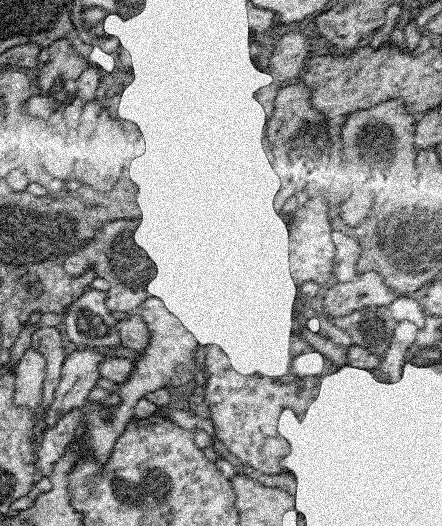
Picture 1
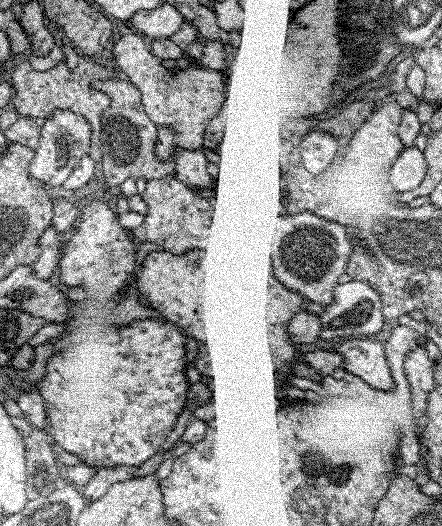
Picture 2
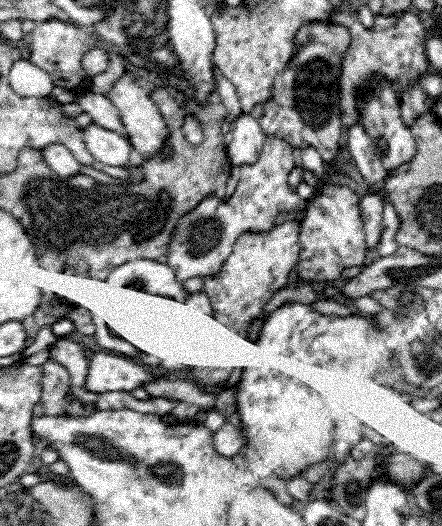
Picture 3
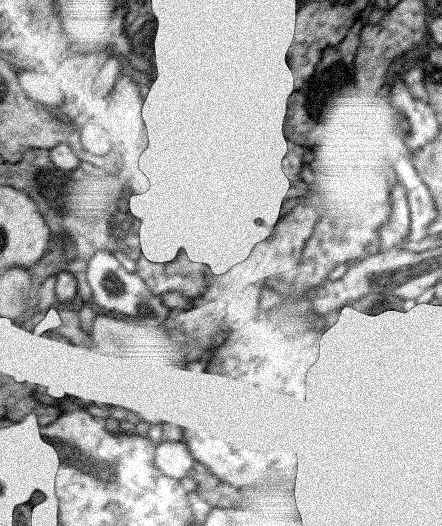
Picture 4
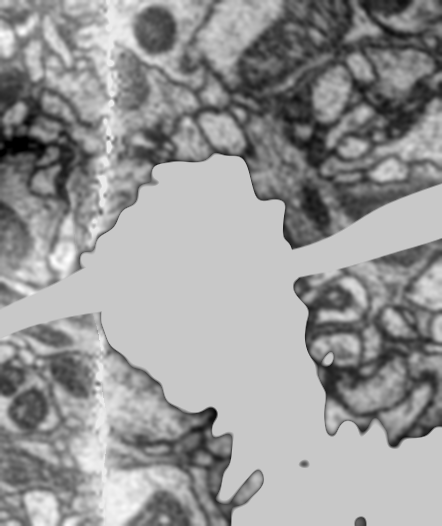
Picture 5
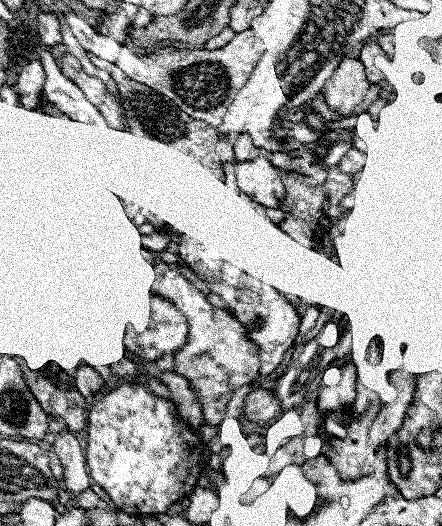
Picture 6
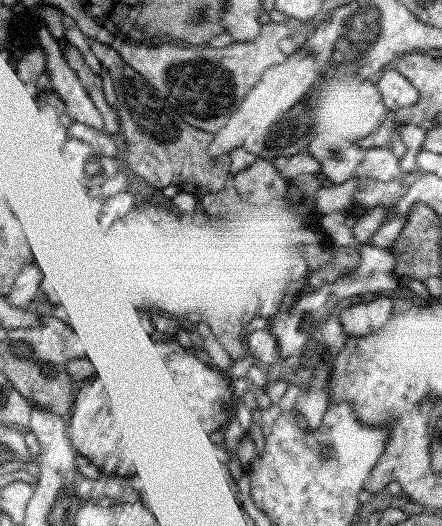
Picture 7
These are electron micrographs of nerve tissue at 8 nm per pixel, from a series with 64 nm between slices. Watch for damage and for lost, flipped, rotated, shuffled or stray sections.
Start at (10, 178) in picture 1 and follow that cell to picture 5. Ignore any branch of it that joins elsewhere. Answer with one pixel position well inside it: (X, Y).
(390, 171)

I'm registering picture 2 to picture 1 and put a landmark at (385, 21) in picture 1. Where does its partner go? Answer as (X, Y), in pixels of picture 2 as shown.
(66, 33)

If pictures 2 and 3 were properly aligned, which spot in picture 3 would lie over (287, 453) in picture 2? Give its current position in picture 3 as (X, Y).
(200, 469)

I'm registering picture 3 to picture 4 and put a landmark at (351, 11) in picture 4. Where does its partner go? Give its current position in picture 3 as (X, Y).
(344, 10)

